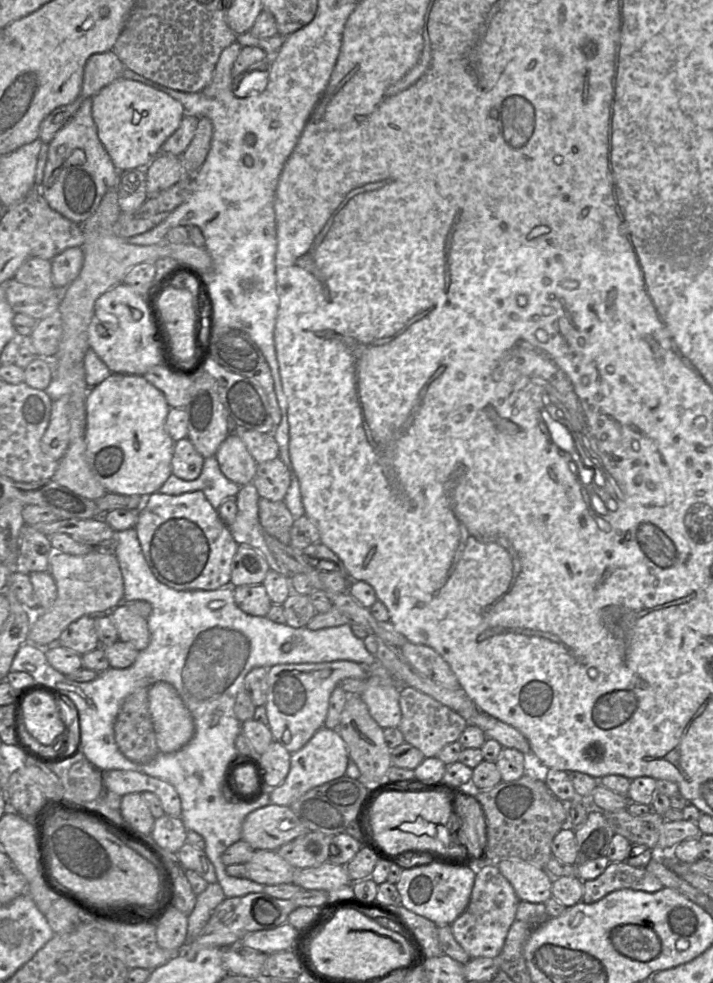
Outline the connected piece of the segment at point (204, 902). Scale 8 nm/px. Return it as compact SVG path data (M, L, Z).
M218 882L208 884L197 896L195 907L188 915L186 942L194 940L199 935L215 908L225 899L224 891Z

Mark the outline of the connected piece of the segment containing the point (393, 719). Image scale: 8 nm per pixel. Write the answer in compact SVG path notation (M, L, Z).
M372 676L365 680L365 689L360 694L372 718L385 728L397 728L401 722L399 705L400 686L384 685L382 679Z

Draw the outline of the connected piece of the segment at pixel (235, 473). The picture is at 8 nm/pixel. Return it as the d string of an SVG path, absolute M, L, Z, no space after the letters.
M229 433L215 457L227 479L239 486L252 483L257 471L257 462L237 434Z

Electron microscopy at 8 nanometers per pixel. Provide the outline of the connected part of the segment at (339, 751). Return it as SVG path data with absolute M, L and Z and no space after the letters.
M321 727L298 751L291 754L290 770L285 780L277 787L267 789L271 804L290 806L306 792L317 786L345 775L348 764L348 749L336 729Z

